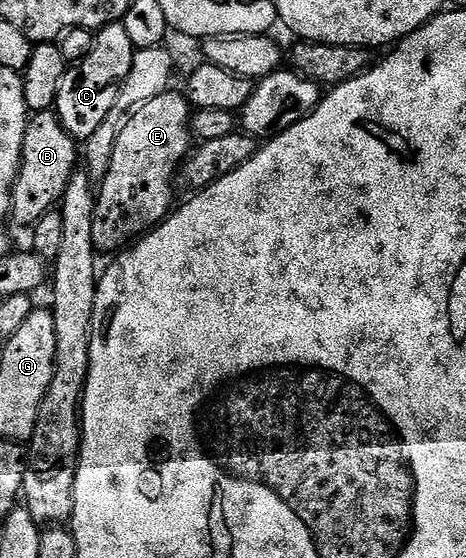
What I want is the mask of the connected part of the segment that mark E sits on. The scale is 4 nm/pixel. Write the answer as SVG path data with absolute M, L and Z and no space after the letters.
M168 91L139 106L124 122L116 135L108 174L97 189L93 219L93 243L96 250L103 252L104 249L110 255L118 254L136 239L150 233L172 212L171 184L176 184L177 174L193 148L192 114L192 106L182 92Z

